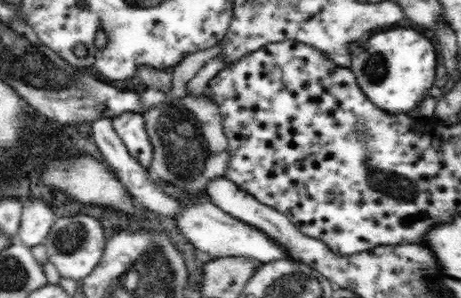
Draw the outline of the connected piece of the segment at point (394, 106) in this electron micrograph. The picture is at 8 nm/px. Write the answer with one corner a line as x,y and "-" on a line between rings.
388,27
372,33
363,50
352,57
351,70
358,85
376,107
388,114
409,113
429,95
436,75
436,47
421,32

